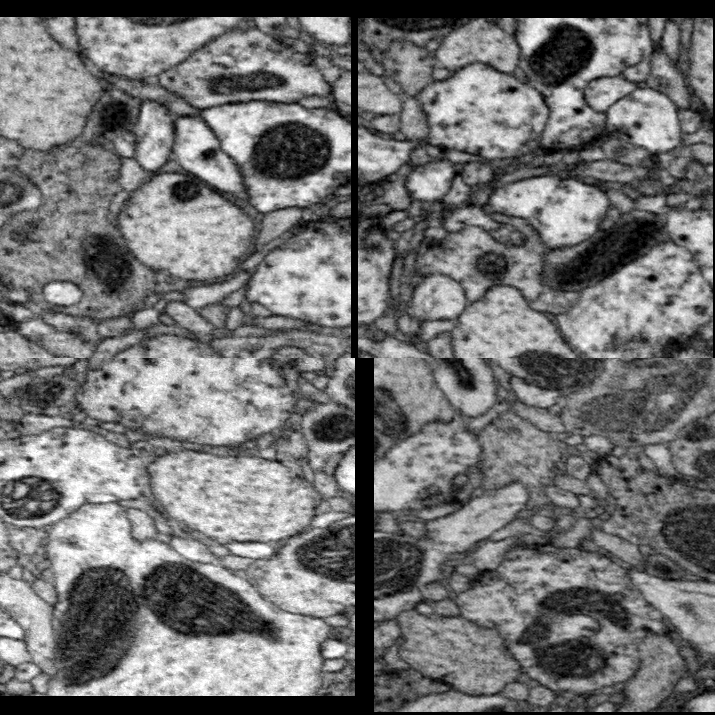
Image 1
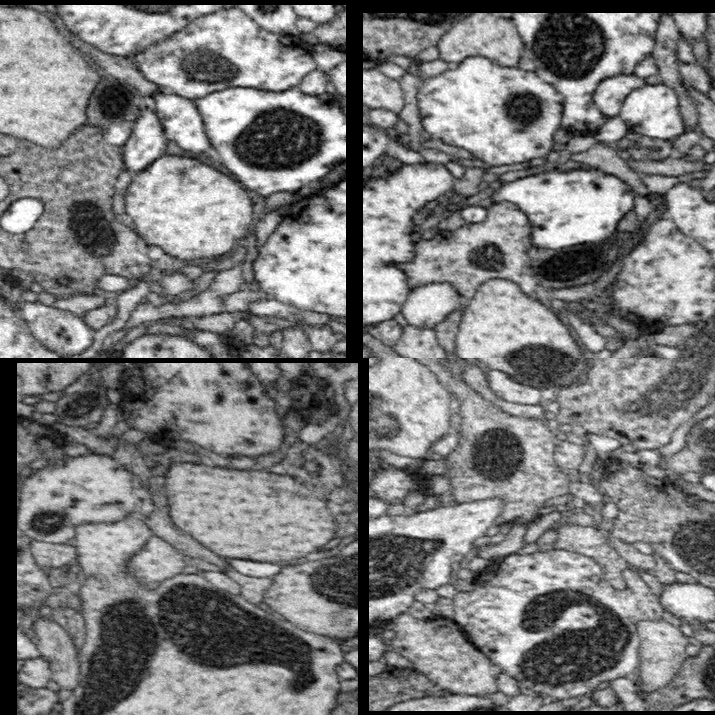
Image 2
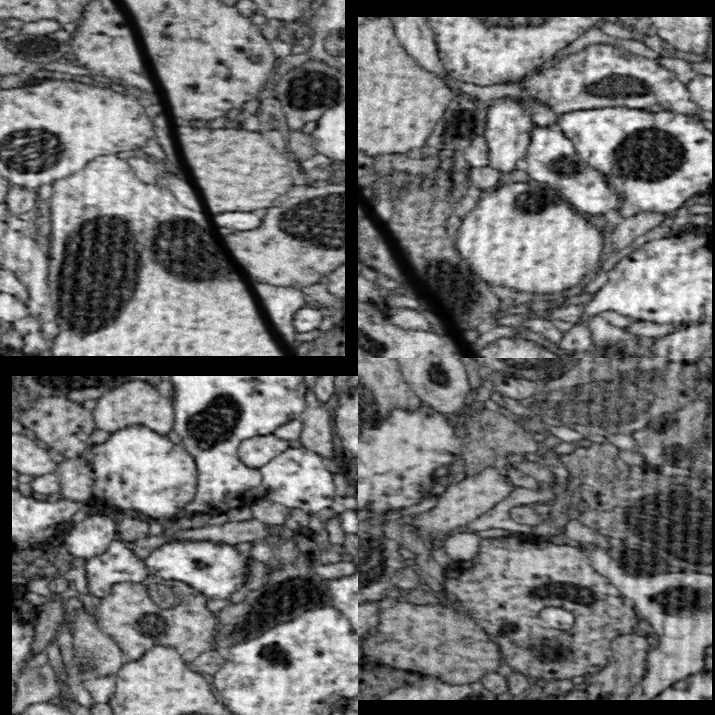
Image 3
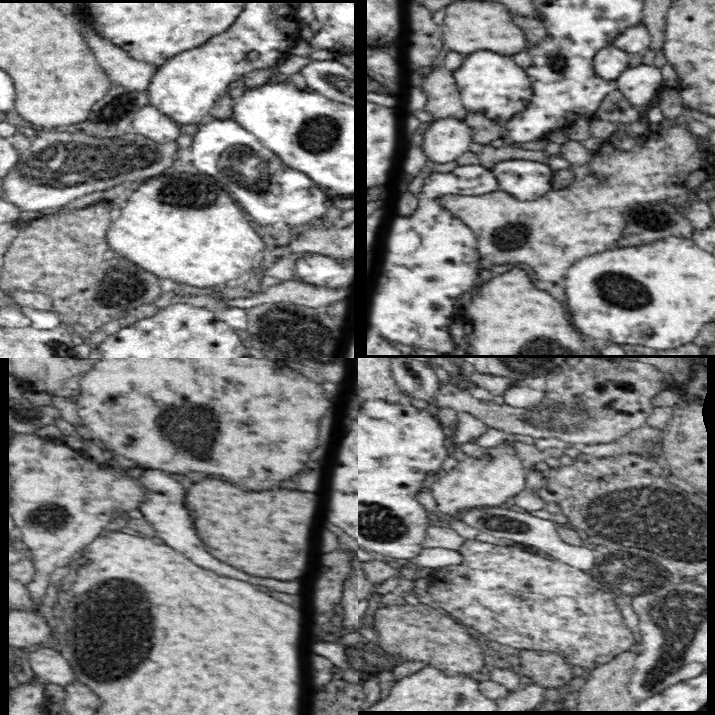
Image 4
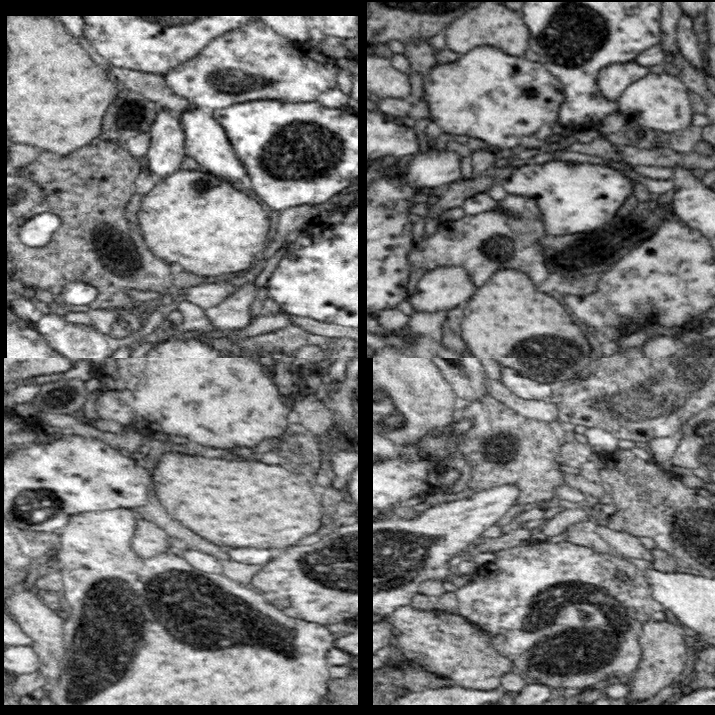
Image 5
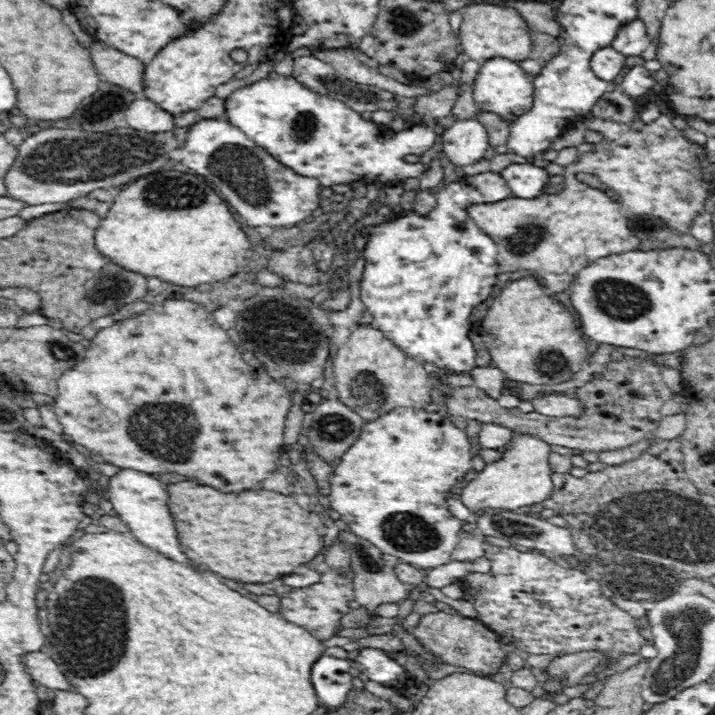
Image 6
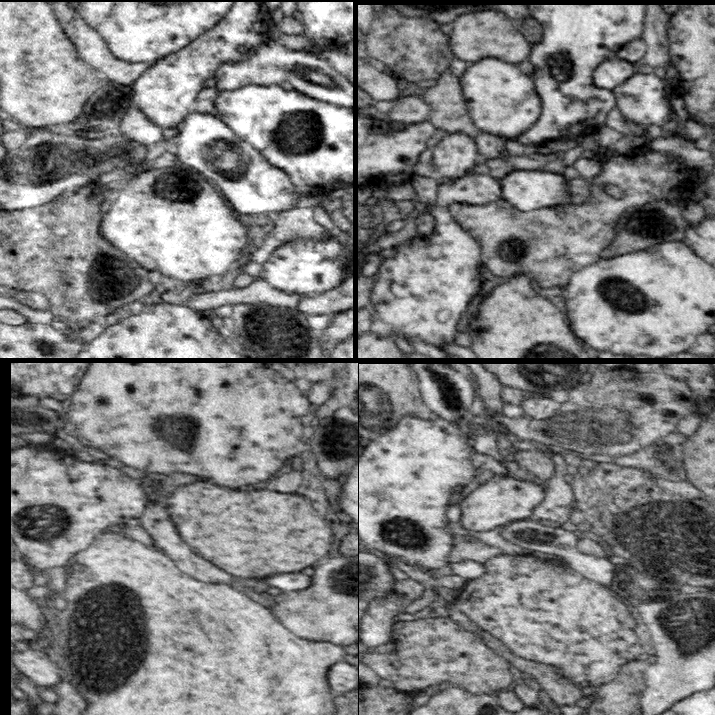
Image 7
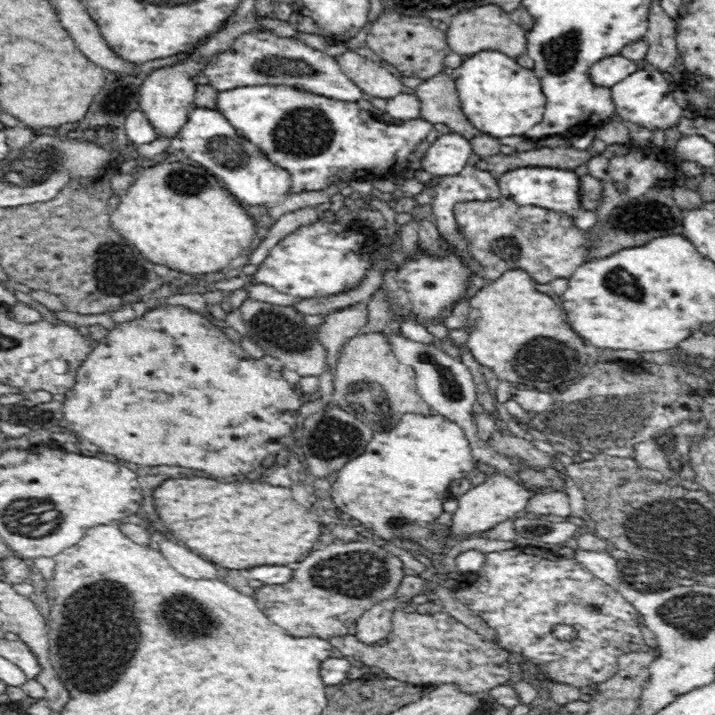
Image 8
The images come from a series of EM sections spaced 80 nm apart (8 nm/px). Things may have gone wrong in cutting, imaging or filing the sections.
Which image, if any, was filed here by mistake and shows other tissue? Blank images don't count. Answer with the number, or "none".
none

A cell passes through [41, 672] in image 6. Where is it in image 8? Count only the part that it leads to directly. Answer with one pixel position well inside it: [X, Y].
[27, 661]

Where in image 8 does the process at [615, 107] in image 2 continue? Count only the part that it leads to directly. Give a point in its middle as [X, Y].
[608, 72]

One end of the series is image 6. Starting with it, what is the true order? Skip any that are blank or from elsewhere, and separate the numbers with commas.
6, 4, 7, 8, 3, 1, 5, 2

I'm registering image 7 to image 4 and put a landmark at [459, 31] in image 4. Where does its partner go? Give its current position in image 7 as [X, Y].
[470, 41]

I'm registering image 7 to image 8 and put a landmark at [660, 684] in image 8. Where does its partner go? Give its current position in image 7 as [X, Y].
[661, 690]

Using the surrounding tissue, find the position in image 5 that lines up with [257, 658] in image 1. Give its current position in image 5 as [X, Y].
[264, 667]

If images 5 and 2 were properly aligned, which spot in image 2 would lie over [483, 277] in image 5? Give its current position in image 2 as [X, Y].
[479, 289]

